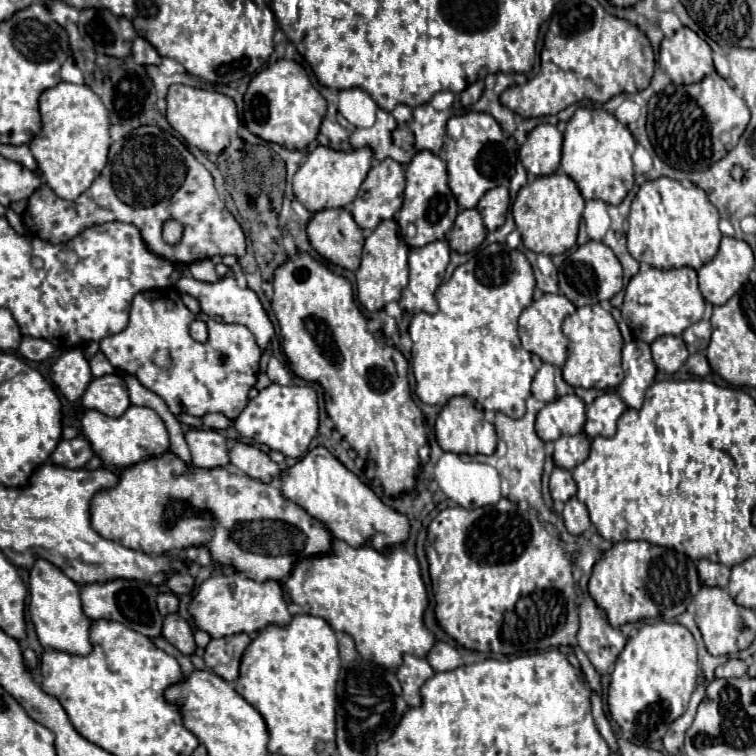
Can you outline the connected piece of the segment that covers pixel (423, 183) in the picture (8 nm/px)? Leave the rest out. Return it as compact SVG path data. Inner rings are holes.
M419 151L413 157L413 161L407 165L405 181L407 181L405 199L403 199L403 207L397 215L397 223L399 223L399 231L401 231L403 241L409 247L421 247L421 245L429 245L429 241L445 239L445 235L453 227L453 221L459 213L459 205L447 185L445 161L431 151ZM409 223L413 223L417 229L417 233L413 237L407 237Z

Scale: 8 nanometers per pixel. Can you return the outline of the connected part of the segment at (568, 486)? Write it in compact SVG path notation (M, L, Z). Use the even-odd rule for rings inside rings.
M555 467L553 473L551 473L551 479L549 479L549 491L551 491L551 497L553 497L557 507L567 503L571 497L575 497L577 485L571 477L571 471Z

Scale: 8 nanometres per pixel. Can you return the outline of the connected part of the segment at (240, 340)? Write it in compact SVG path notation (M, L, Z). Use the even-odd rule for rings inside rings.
M173 287L137 293L125 331L105 337L99 345L115 369L137 377L139 383L157 393L175 415L185 411L195 417L223 413L225 417L235 419L249 401L247 393L257 381L261 357L261 349L247 327L219 323L203 313L193 315ZM193 319L207 323L207 343L199 343L189 335ZM161 349L169 355L165 367L153 361Z

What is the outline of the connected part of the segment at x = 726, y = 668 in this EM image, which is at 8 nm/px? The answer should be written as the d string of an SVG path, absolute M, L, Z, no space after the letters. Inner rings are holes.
M729 659L725 665L715 669L715 677L743 677L747 675L747 665L741 659Z

